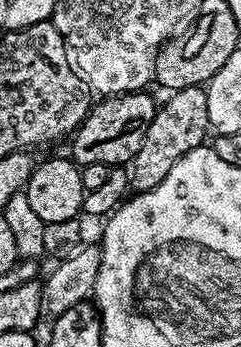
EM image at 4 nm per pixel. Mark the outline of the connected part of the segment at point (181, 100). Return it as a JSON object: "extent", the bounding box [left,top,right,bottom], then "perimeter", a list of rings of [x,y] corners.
{"extent":[129,86,210,192],"perimeter":[[[189,86],[183,90],[173,91],[166,103],[159,105],[154,111],[152,124],[148,124],[148,132],[144,132],[144,144],[140,144],[140,152],[136,152],[134,161],[129,167],[129,189],[134,192],[156,188],[172,172],[172,164],[180,160],[188,152],[207,141],[206,134],[210,130],[208,120],[208,100],[202,86]]]}

